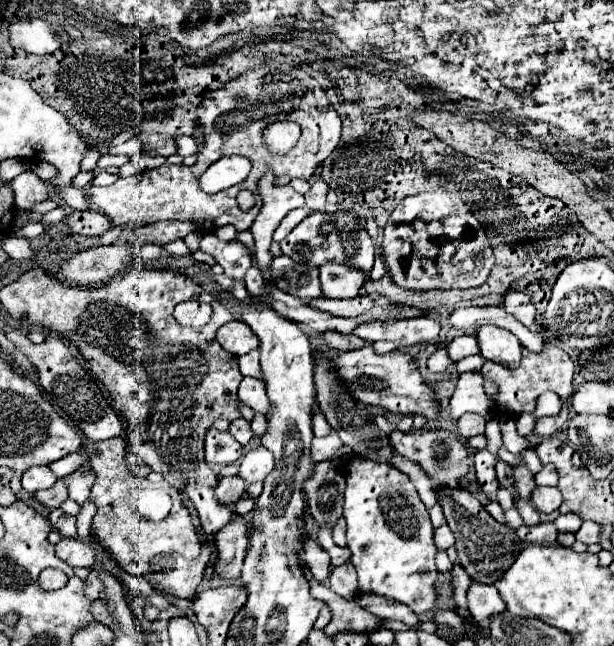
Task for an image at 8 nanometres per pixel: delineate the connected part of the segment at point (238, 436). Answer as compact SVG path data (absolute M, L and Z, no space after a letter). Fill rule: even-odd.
M238 417L238 419L234 419L232 423L230 423L230 429L228 429L228 433L238 441L238 443L242 443L242 445L246 445L248 441L250 441L250 437L252 437L252 429L250 429L250 423L244 419L244 417Z

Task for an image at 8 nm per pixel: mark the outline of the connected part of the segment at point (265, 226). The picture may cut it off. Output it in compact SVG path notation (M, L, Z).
M270 171L264 173L258 181L258 195L262 197L262 207L250 231L256 241L256 263L262 271L266 271L272 259L268 247L272 243L272 233L276 225L288 211L296 207L304 207L304 196L298 195L290 185L276 187L274 175Z

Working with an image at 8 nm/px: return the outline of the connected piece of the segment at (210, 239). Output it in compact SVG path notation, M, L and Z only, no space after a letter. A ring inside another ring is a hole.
M208 233L200 241L200 251L208 251L224 269L224 275L236 281L244 281L246 271L252 267L252 257L238 239L220 241L216 235Z

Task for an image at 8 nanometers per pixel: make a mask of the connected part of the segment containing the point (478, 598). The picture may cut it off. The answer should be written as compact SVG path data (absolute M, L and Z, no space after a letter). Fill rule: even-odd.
M472 583L468 591L468 609L478 623L486 623L496 615L506 613L506 605L494 585Z

